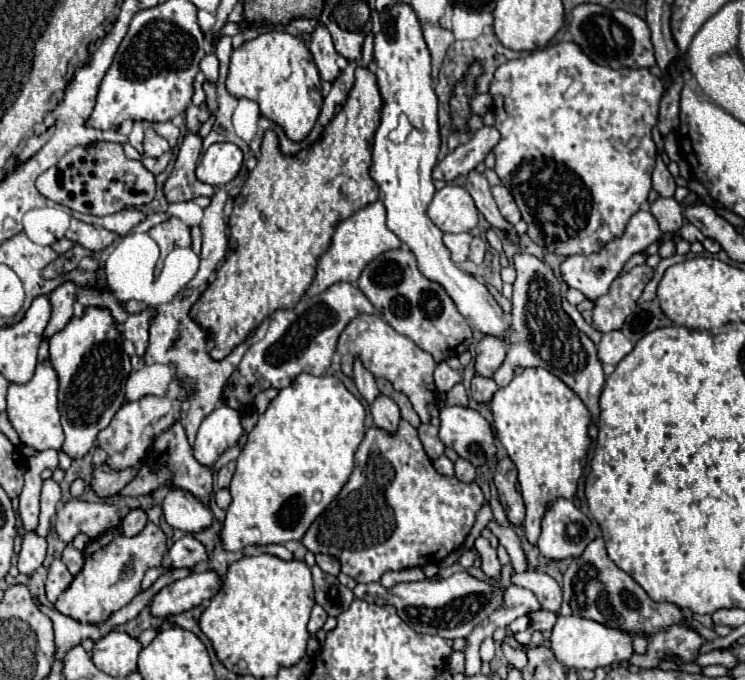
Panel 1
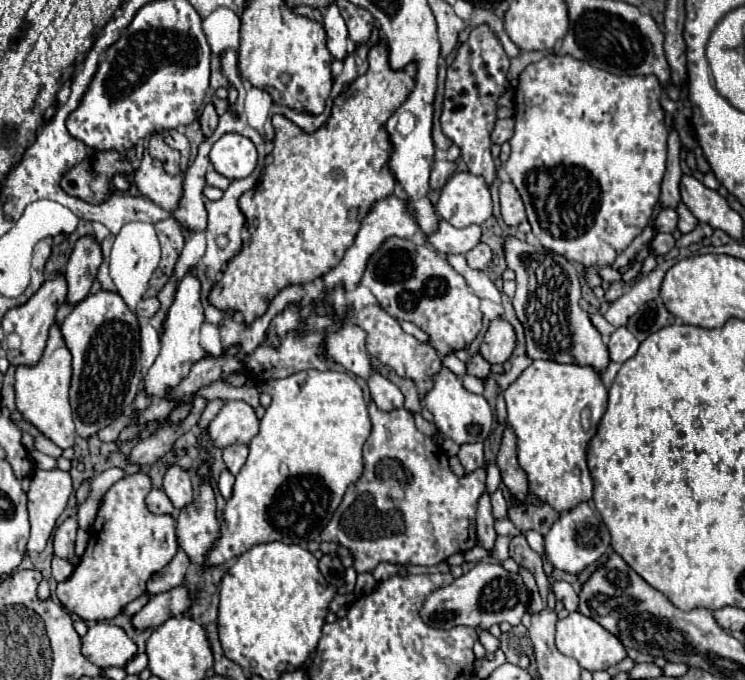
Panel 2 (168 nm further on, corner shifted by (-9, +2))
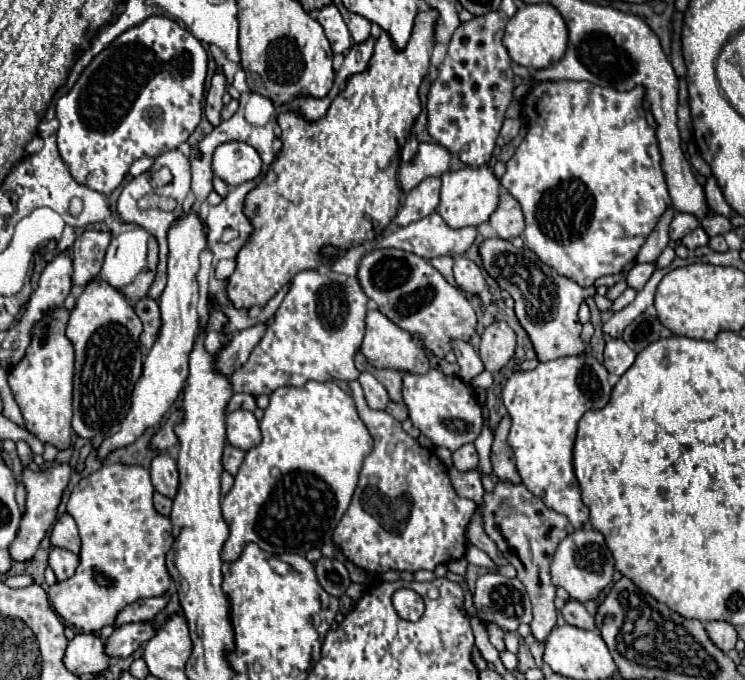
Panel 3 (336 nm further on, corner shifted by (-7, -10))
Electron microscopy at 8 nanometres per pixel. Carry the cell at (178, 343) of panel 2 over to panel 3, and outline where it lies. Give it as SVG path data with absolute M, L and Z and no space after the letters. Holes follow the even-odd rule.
M184 210L180 218L176 218L168 230L168 280L166 288L160 296L160 312L162 312L162 328L158 334L156 344L148 352L144 366L142 366L142 376L136 382L134 394L132 394L132 404L128 410L128 416L120 424L120 430L108 438L102 440L102 444L96 448L96 456L100 462L106 462L108 454L124 448L132 442L136 442L146 428L158 424L164 414L170 410L170 406L176 402L182 386L186 384L188 376L188 354L192 352L194 340L200 330L200 318L198 318L198 282L196 282L196 272L198 272L198 254L206 248L206 234L208 228L200 220L200 216L192 210Z

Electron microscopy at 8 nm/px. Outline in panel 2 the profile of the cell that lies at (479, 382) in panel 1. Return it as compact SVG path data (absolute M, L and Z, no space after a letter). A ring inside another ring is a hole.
M476 354L476 356L468 362L468 374L476 376L476 378L488 378L488 374L490 374L490 364L488 364L480 354Z

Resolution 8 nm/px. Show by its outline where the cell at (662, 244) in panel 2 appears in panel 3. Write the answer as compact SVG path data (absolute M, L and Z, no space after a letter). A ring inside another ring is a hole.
M636 264L636 266L628 272L626 282L628 282L630 288L634 288L634 290L638 292L640 288L644 288L644 284L646 284L648 278L652 276L652 272L654 272L654 264Z

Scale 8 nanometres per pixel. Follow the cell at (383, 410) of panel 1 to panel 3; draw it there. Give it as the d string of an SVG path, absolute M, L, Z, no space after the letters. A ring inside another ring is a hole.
M362 372L358 376L358 382L360 382L362 390L364 390L364 398L366 398L368 406L374 408L374 410L384 410L386 404L390 402L386 388L372 374L368 374L368 372Z

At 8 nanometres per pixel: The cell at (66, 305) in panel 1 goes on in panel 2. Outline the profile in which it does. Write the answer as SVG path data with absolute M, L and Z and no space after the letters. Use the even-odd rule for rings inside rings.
M90 236L80 238L76 242L76 248L68 260L66 270L64 270L64 278L68 282L66 302L70 306L82 302L88 296L100 262L102 262L100 244Z

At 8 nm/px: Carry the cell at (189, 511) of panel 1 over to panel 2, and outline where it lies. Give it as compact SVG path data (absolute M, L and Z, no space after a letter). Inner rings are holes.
M170 466L166 470L166 478L164 478L164 492L170 498L170 502L174 504L176 512L186 508L186 504L190 504L190 496L194 496L188 472L178 466Z

